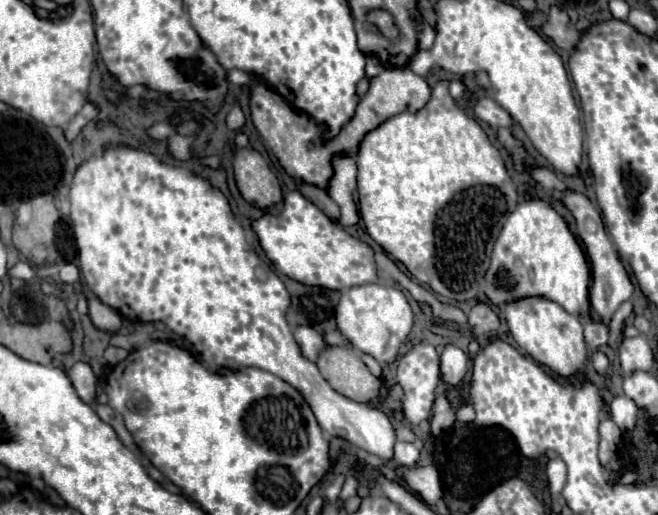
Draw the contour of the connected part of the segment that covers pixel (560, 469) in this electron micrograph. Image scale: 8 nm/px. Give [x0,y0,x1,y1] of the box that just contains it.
[546,457,566,495]

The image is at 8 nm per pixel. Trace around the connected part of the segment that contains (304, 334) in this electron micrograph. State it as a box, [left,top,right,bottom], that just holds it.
[294,325,326,361]

